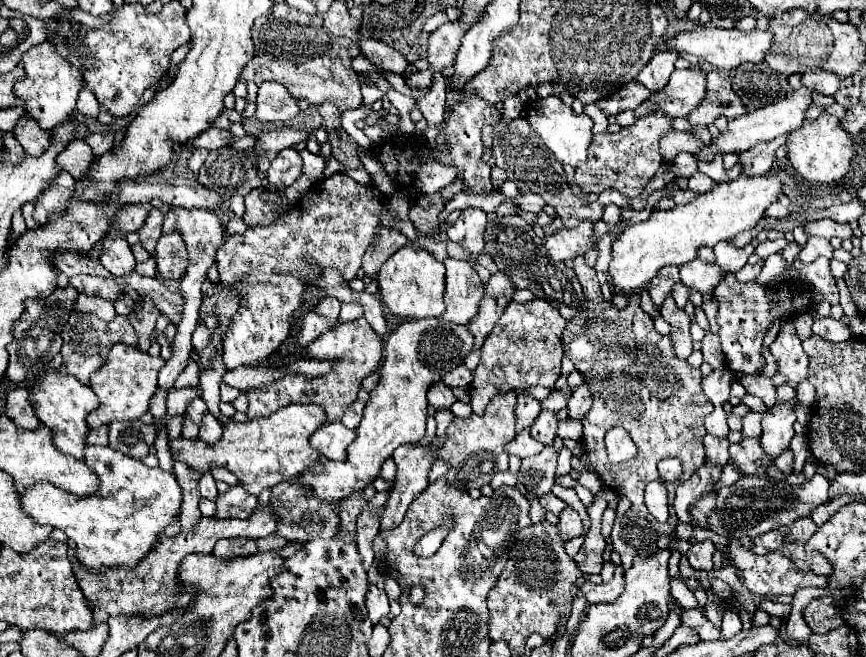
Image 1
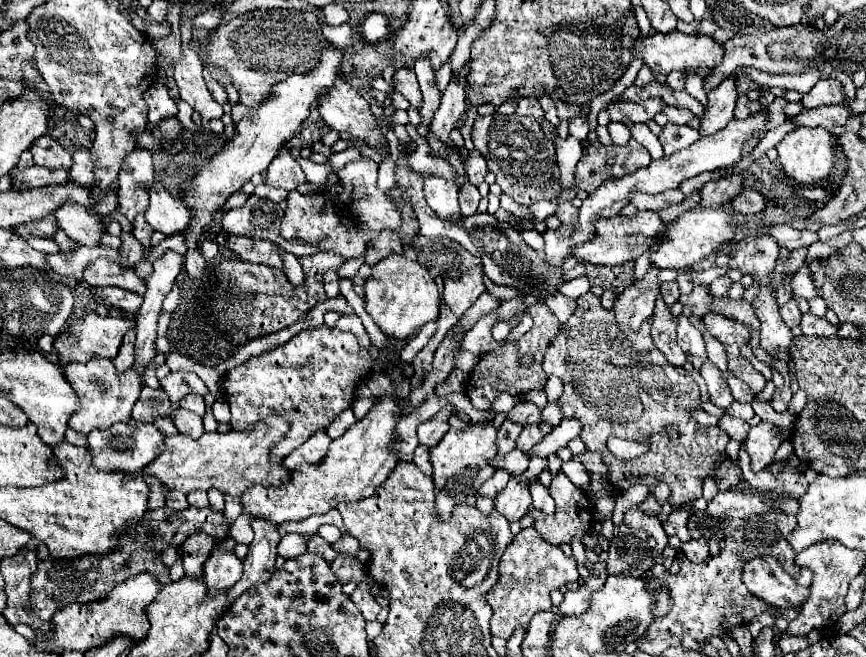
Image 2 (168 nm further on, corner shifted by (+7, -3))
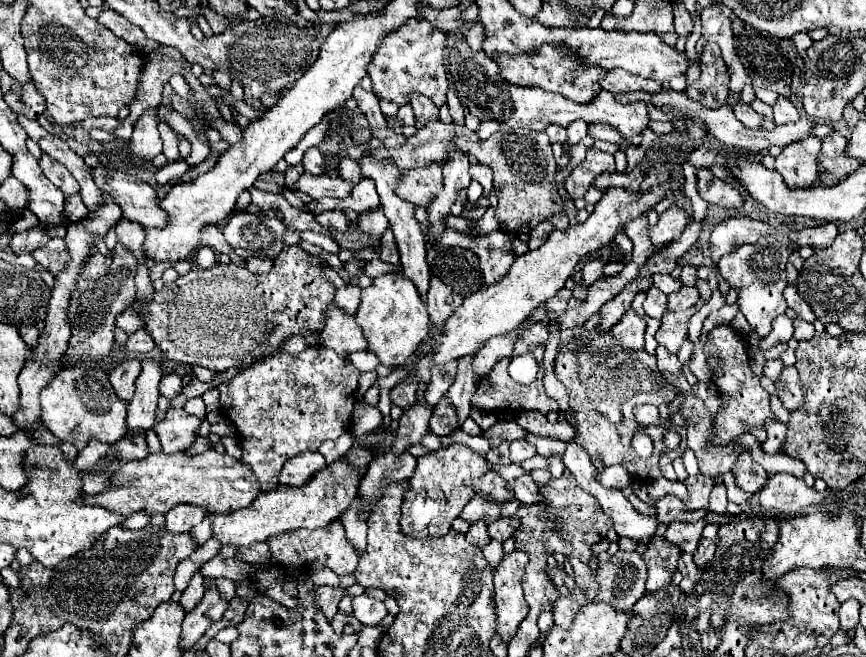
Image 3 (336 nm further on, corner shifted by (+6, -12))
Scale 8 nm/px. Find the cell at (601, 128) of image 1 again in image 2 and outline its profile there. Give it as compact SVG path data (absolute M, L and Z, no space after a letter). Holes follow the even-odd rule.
M581 112L581 114L577 114L575 118L569 120L569 134L575 136L575 138L579 138L581 142L587 140L587 136L589 136L589 120L587 120L587 114Z

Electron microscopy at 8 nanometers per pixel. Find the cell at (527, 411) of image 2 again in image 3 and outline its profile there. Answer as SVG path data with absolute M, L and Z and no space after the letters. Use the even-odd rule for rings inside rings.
M498 421L494 423L490 429L482 431L482 437L486 437L490 441L490 445L500 445L502 441L514 441L514 439L522 439L524 437L524 429L516 423L516 421Z

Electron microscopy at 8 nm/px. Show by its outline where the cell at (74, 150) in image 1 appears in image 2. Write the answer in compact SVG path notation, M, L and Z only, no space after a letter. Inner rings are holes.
M31 166L27 170L17 170L13 168L11 172L13 184L23 182L27 188L41 188L41 186L49 186L49 184L63 184L69 180L69 172L67 170L47 170L45 166Z

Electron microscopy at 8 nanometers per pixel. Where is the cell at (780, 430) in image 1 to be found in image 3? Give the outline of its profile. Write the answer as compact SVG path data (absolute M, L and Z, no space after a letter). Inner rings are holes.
M748 451L738 455L738 459L732 467L732 473L734 473L736 487L740 487L748 493L758 493L764 487L764 483L768 481L766 471L750 457Z

